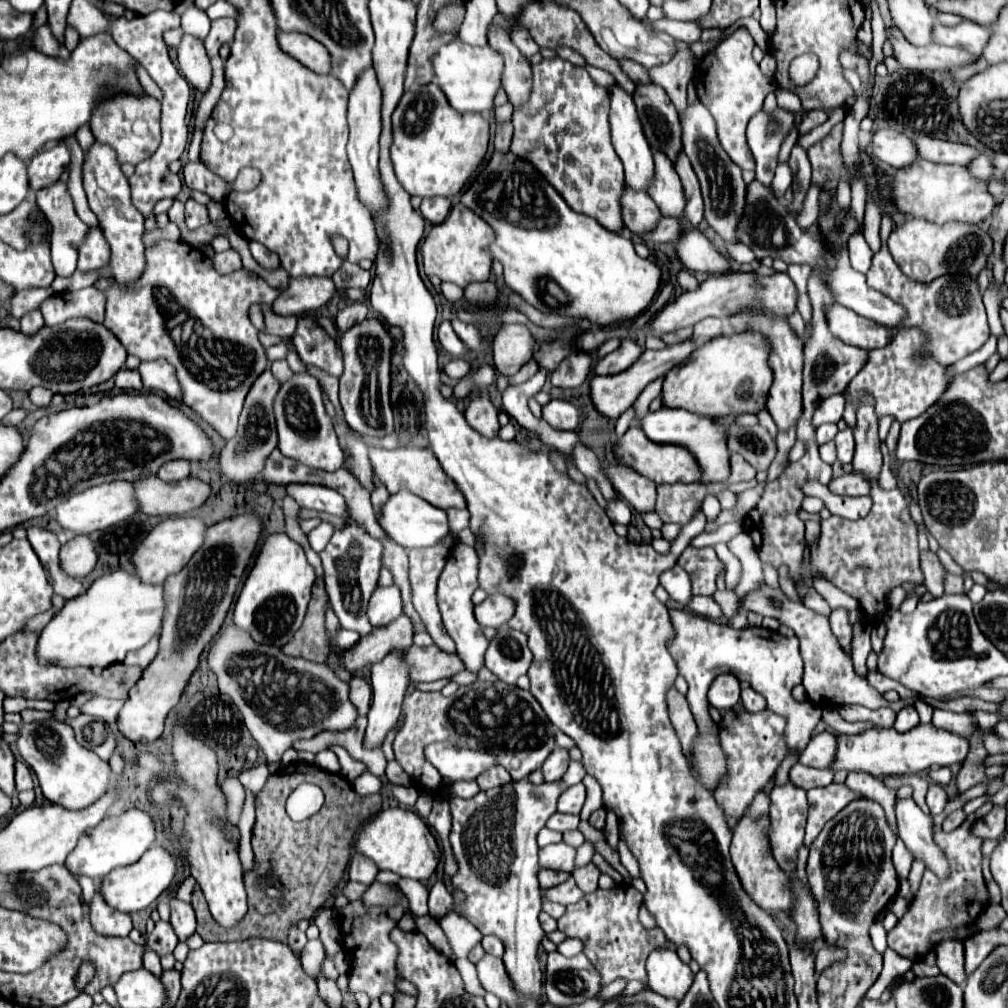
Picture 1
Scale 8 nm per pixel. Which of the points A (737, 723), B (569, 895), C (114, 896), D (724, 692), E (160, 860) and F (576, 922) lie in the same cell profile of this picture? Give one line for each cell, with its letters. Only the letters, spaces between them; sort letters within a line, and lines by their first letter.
A
B
C E
D
F

